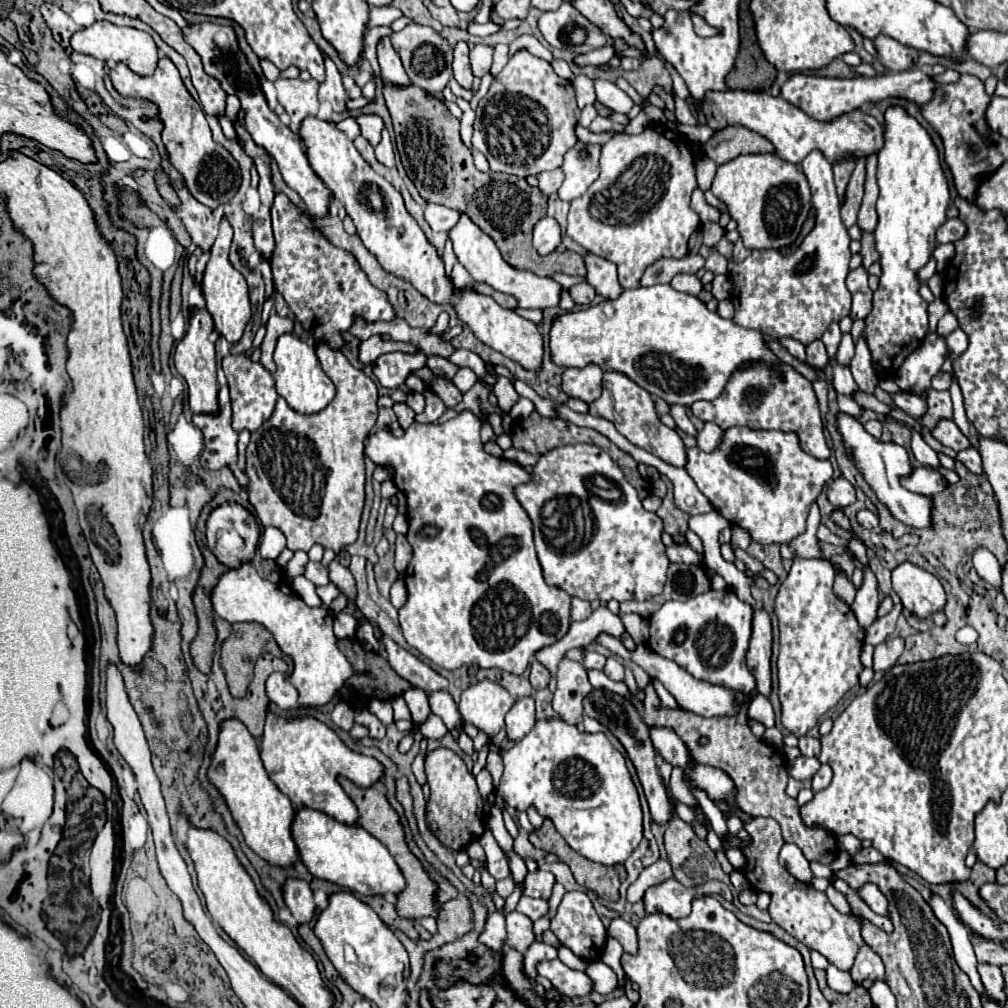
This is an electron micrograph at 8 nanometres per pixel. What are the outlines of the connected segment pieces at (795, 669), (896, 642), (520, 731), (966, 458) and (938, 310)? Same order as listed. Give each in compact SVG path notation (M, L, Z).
M793 558L789 578L781 584L779 594L775 598L775 614L779 618L779 630L781 630L779 636L781 652L777 660L779 700L783 706L781 722L797 738L805 736L819 722L819 718L829 708L833 708L845 696L845 692L849 692L857 684L857 674L863 670L859 662L859 652L863 646L865 632L857 624L853 610L833 594L833 580L835 580L835 568L829 560Z
M889 638L889 640L881 642L879 646L875 646L873 670L875 672L889 670L897 662L901 652L903 652L903 638Z
M531 696L519 698L505 716L505 728L509 740L521 740L535 724L535 702Z
M971 444L969 448L957 452L957 460L963 462L973 474L983 474L983 464L981 464L981 456L977 452L977 446Z
M933 300L931 304L929 304L929 334L931 332L935 332L935 326L937 326L937 320L947 312L949 308L947 308L947 304L943 302L943 300Z

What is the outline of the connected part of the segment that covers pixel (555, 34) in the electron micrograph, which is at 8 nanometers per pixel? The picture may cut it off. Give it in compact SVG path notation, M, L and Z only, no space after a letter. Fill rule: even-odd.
M563 2L561 8L553 12L543 12L539 18L539 30L553 48L571 50L575 54L607 46L607 36L569 2Z

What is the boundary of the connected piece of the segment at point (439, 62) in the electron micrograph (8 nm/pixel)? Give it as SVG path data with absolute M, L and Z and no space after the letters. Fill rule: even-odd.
M407 24L401 32L391 34L391 44L395 52L399 54L403 68L411 82L423 90L429 92L443 92L443 88L451 80L451 60L453 60L453 50L447 44L447 40L435 32L429 26L417 26L417 24Z

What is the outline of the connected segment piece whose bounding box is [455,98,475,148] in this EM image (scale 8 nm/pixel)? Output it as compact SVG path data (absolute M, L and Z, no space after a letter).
M463 98L455 100L459 104L459 108L463 110L463 118L461 118L461 140L467 148L471 148L471 138L473 138L473 120L475 120L475 112L471 110L469 102Z

